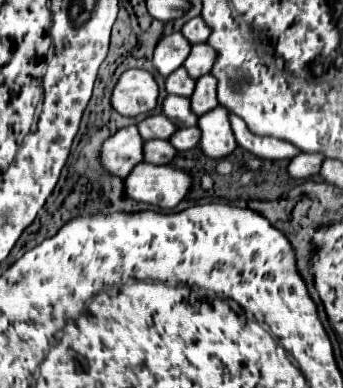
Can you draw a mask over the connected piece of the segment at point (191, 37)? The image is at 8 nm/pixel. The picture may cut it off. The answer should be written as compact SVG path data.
M197 16L197 18L189 20L189 22L183 26L181 32L185 34L185 38L187 38L191 44L201 44L201 42L205 42L205 40L209 38L211 28L205 24L205 20L203 20L201 16Z

